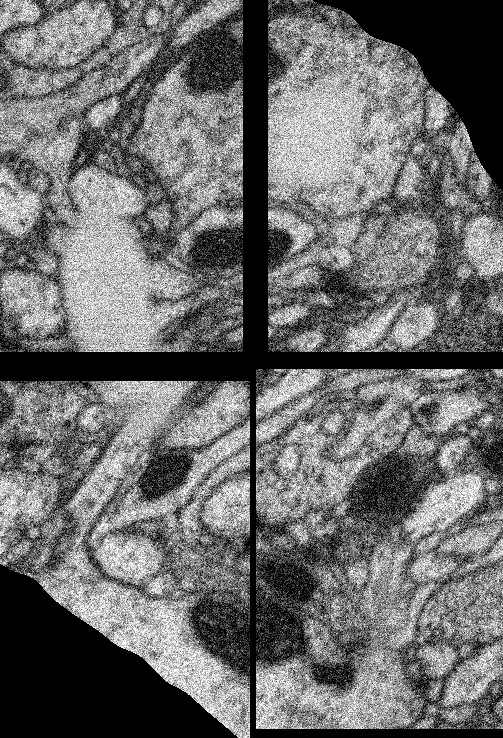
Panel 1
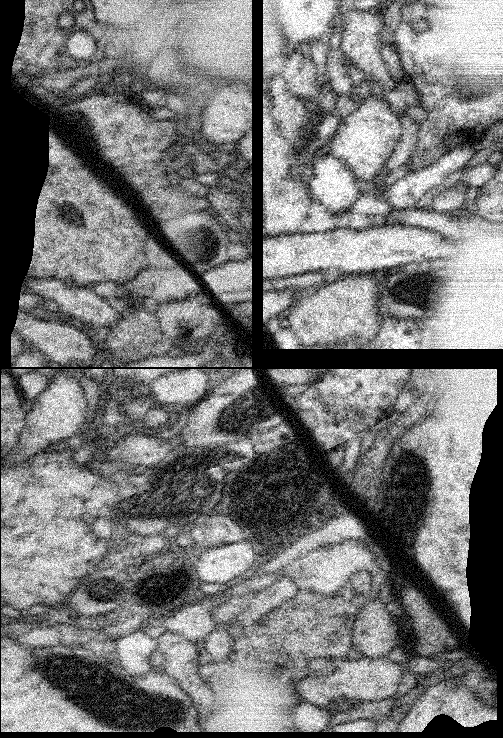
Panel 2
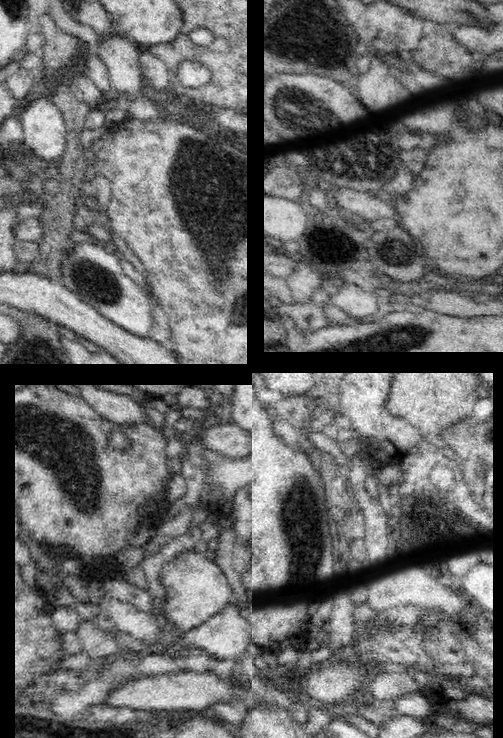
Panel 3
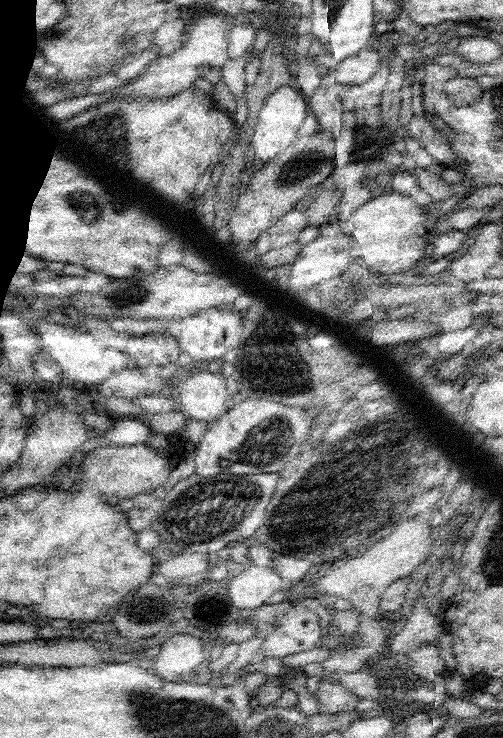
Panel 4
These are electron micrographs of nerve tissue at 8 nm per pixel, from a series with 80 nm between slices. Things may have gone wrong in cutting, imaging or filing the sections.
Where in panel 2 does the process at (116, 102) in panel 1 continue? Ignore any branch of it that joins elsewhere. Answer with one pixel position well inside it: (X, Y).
(160, 71)

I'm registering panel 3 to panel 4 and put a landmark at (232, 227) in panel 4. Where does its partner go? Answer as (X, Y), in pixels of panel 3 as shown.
(62, 210)

